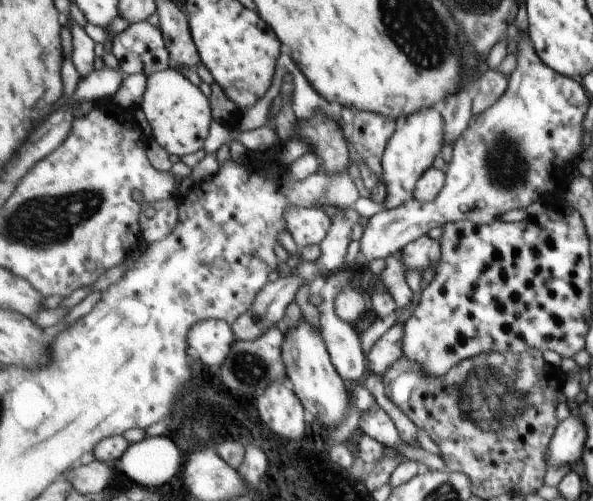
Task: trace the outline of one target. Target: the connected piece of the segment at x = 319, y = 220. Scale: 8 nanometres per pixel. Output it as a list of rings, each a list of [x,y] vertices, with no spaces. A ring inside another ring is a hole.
[[[288,207],[284,219],[285,229],[299,249],[306,245],[318,245],[330,226],[328,216],[318,209]]]

